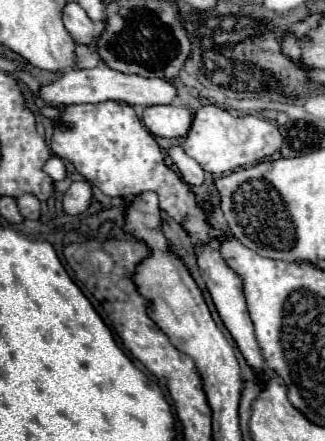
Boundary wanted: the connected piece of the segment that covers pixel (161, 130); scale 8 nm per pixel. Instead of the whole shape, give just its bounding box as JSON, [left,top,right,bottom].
[143,106,191,138]

